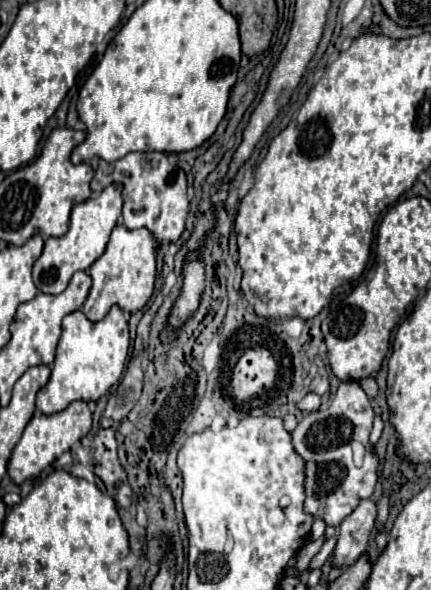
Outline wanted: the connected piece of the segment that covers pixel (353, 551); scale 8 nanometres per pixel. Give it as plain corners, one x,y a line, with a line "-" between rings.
363,500
339,526
337,546
331,556
333,568
349,568
368,548
371,532
375,528
377,504

